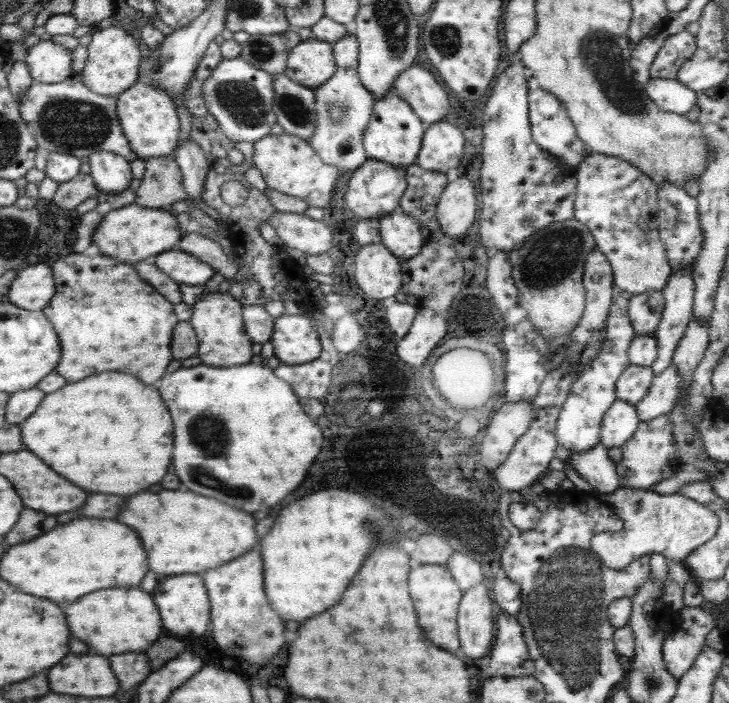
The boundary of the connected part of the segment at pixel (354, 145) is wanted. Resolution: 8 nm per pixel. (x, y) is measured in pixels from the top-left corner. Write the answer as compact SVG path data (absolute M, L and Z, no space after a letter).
M336 68L330 80L314 89L316 98L316 131L308 140L312 149L325 164L340 170L358 169L366 163L368 156L363 146L363 135L368 127L374 96L364 88L357 69Z

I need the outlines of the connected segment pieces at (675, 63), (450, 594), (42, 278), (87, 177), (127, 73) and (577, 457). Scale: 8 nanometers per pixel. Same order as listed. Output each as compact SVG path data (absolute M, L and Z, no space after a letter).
M686 29L666 38L650 66L651 78L675 79L678 69L692 57L696 47L695 36Z
M422 564L414 568L408 576L408 590L418 614L418 624L424 628L428 640L432 640L436 646L444 648L446 652L458 652L457 615L462 598L462 589L454 582L454 577L444 566L436 564Z
M40 263L17 272L7 293L8 302L29 311L42 311L56 294L53 268Z
M78 173L73 179L59 183L52 200L60 208L72 210L85 200L97 197L99 192L90 173Z
M111 25L104 29L96 28L91 35L92 40L87 46L88 57L82 70L82 81L98 94L116 97L138 82L143 56L140 45L125 26Z
M602 444L586 452L572 452L565 464L572 467L572 472L577 470L580 477L595 488L596 495L614 494L614 490L621 487L616 463Z

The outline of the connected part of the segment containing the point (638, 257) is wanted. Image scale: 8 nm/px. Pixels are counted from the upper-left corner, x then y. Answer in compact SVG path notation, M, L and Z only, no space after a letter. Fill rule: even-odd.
M593 151L576 170L574 219L589 228L610 264L613 283L631 295L662 290L673 270L656 223L658 185L630 162Z

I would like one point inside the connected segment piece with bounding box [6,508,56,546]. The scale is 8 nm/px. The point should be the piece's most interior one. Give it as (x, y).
(31, 524)

